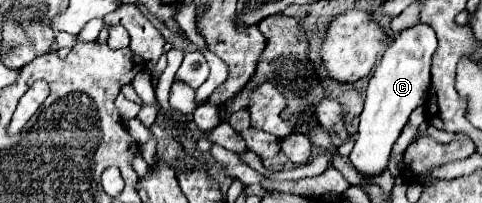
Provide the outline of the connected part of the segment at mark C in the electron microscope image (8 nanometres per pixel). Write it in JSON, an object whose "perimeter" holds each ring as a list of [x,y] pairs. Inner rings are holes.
{"perimeter":[[[420,23],[402,29],[384,51],[376,71],[370,77],[364,111],[360,115],[360,133],[354,143],[354,149],[348,155],[352,165],[364,177],[374,177],[388,167],[392,145],[400,137],[404,125],[408,123],[410,113],[416,107],[424,105],[430,89],[430,59],[434,51],[436,33],[430,25]]]}

